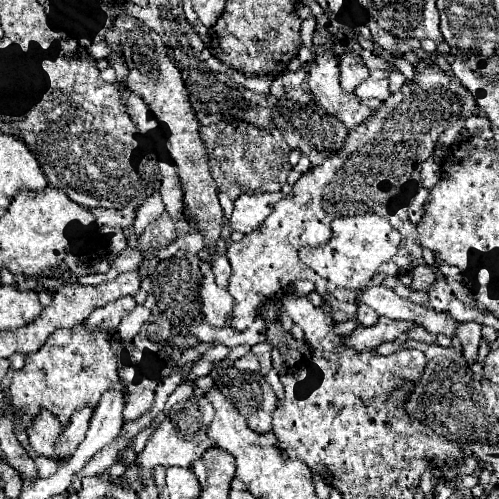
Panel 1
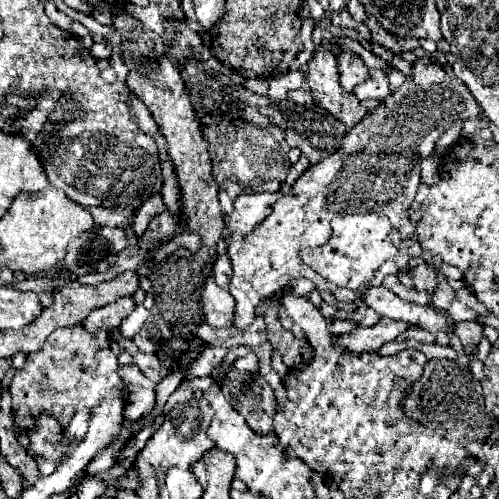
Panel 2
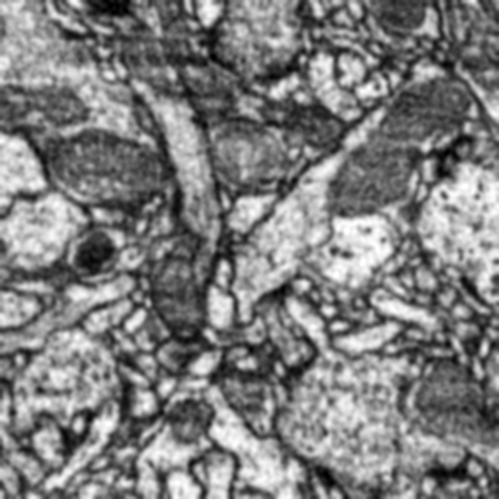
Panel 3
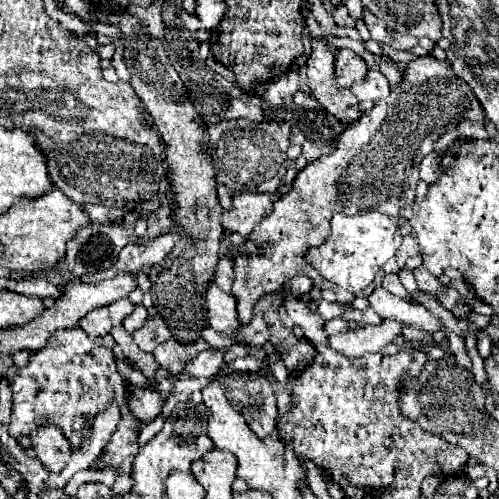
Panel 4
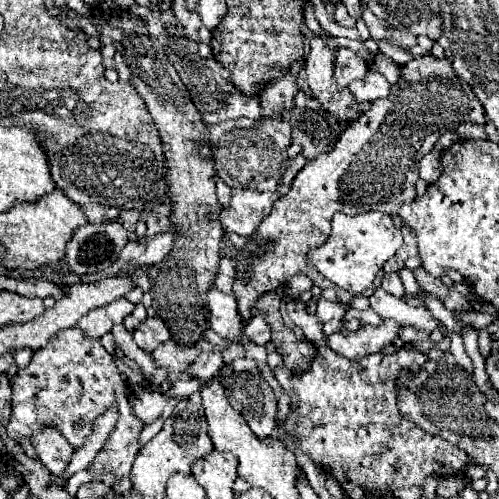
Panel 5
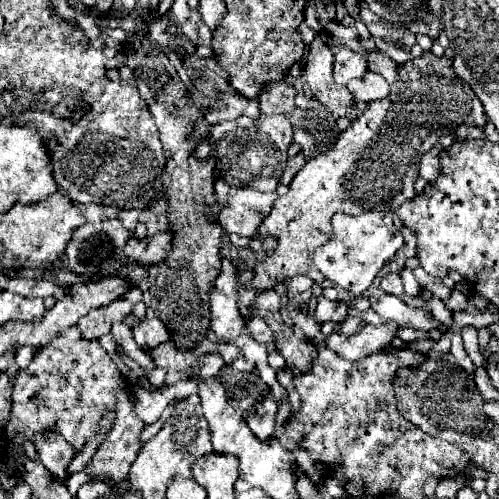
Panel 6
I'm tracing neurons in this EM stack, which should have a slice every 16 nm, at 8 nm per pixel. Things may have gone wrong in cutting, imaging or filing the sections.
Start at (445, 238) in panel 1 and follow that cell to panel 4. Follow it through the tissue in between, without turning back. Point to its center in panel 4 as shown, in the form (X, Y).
(486, 216)

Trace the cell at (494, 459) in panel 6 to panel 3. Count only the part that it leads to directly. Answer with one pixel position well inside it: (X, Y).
(447, 400)

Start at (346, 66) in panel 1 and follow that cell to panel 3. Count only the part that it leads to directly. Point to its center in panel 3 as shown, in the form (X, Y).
(352, 70)

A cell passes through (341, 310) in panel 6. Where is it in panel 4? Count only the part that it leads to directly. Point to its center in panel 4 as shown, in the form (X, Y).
(328, 311)

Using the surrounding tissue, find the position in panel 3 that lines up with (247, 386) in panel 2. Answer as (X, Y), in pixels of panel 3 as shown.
(247, 386)

